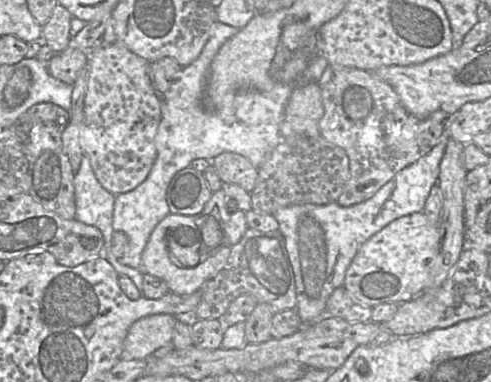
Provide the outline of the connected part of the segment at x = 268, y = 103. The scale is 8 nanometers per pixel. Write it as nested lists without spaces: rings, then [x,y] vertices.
[[[215,21],[210,29],[209,38],[202,51],[191,63],[182,67],[179,76],[173,81],[165,95],[161,96],[161,119],[155,136],[157,156],[148,177],[135,189],[115,196],[112,226],[114,231],[127,235],[128,243],[118,262],[131,268],[140,269],[141,255],[156,225],[168,214],[166,201],[167,187],[173,176],[198,158],[212,160],[223,152],[232,152],[247,158],[257,169],[265,157],[282,141],[281,124],[285,107],[293,90],[293,84],[276,83],[268,90],[249,89],[235,94],[233,99],[219,110],[208,111],[203,104],[203,97],[208,81],[210,64],[221,46],[239,31],[238,28]]]

